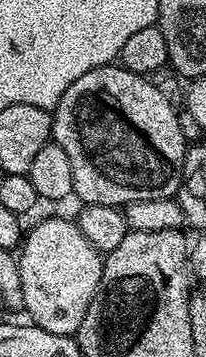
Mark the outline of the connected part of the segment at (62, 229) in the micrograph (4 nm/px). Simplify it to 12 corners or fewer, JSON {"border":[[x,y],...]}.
{"border":[[42,219],[16,258],[29,322],[77,336],[103,252]]}

